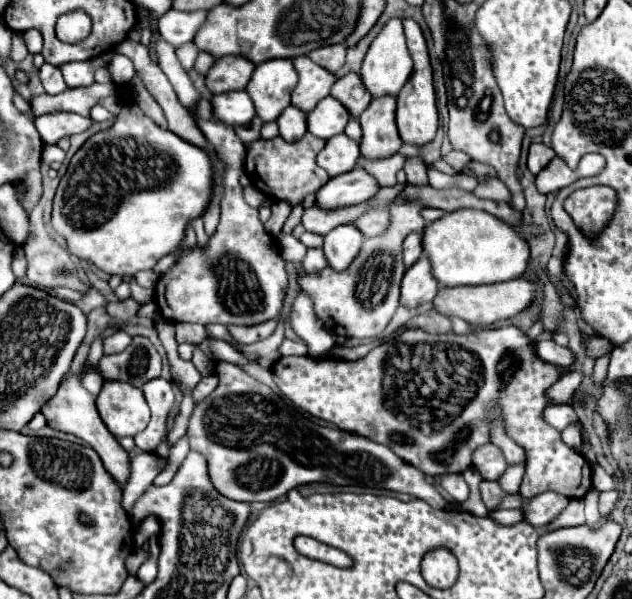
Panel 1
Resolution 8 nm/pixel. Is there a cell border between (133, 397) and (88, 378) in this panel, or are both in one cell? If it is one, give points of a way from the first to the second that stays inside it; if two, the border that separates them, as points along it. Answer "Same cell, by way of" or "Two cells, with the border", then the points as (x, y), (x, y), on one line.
Two cells, with the border (106, 381), (97, 396), (96, 407), (101, 420), (107, 425), (107, 430), (118, 439)

